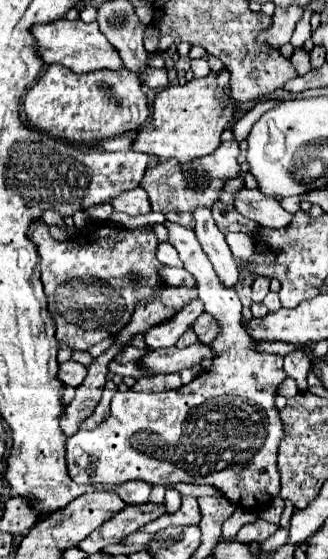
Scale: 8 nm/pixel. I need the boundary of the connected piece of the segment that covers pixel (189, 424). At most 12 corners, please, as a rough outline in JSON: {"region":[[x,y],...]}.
{"region":[[194,231],[168,243],[220,323],[214,367],[116,393],[68,439],[80,485],[214,485],[242,509],[278,495],[278,355]]}

